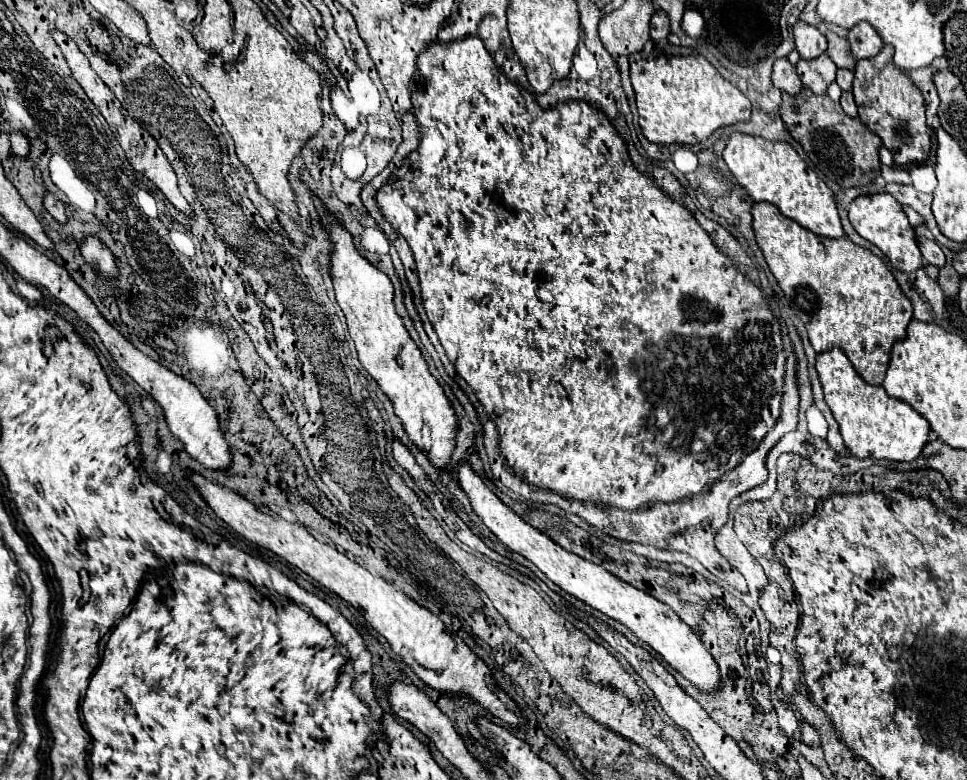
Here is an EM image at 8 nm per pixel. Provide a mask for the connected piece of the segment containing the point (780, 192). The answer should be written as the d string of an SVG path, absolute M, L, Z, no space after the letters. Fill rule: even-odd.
M733 133L723 159L737 183L743 185L755 201L767 201L781 209L781 213L801 227L823 235L823 237L843 237L841 219L837 213L837 203L833 191L823 179L797 155L797 151L783 141L769 141L763 137L751 137L743 133Z

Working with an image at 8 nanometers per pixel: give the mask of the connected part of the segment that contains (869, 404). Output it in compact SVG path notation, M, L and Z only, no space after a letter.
M841 349L819 353L815 367L823 385L825 401L841 427L845 447L851 455L859 459L871 457L907 463L919 457L929 439L931 427L915 409L911 409L911 405L889 397L883 387L871 387L865 383Z

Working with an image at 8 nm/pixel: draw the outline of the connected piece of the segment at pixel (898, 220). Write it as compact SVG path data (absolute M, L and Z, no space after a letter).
M889 193L859 195L853 199L853 203L849 207L849 219L851 219L851 225L855 227L855 231L863 239L877 245L895 269L911 273L921 267L921 253L919 253L915 229L909 225L907 215L903 213L903 207L895 201L895 197L891 197Z

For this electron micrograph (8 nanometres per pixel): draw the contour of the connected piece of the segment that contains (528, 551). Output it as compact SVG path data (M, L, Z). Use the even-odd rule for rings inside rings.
M459 463L459 485L467 493L471 505L473 505L473 511L479 515L479 519L511 551L529 559L535 567L539 567L541 573L545 573L547 579L551 579L555 585L559 585L565 593L573 595L575 599L583 601L585 605L589 605L589 607L601 611L603 615L615 619L617 623L625 625L629 631L633 631L637 635L637 639L647 643L663 661L667 661L675 671L679 671L699 691L703 691L703 693L717 691L721 677L719 677L719 667L717 667L713 655L705 649L699 635L689 625L685 625L669 605L665 605L665 603L657 601L655 597L651 597L649 593L639 591L633 585L627 585L625 581L613 577L603 567L581 559L575 553L565 551L555 541L551 541L547 535L543 535L535 527L527 525L495 493L489 491L489 487L483 483L483 479L467 463Z

